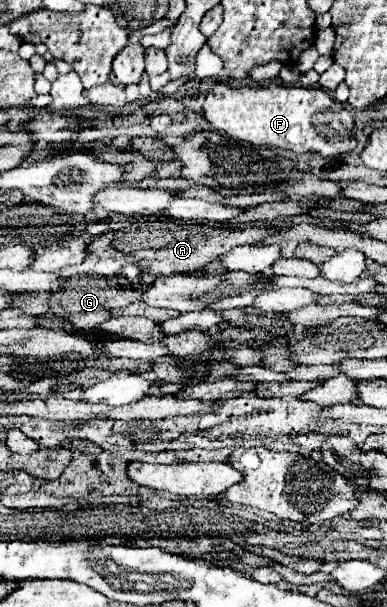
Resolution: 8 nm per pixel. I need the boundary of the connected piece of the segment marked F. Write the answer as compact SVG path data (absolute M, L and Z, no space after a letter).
M215 81L205 95L203 117L217 131L251 145L281 147L295 153L317 151L323 157L353 151L357 145L351 113L319 87L281 83L231 87L225 81Z

